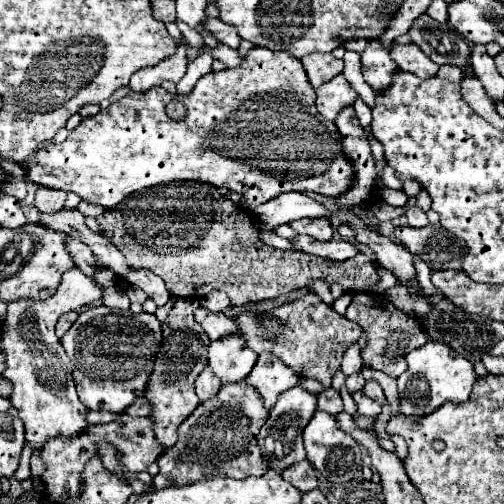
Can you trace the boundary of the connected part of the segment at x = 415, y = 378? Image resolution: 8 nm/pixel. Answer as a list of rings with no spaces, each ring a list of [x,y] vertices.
[[[426,343],[422,349],[410,351],[406,355],[406,363],[408,363],[408,369],[398,377],[398,397],[400,397],[400,413],[402,415],[406,415],[406,417],[424,417],[424,415],[432,413],[434,409],[438,409],[440,405],[448,403],[448,401],[452,401],[452,403],[468,401],[472,385],[476,381],[474,367],[468,359],[454,353],[448,345],[444,345],[444,343]]]

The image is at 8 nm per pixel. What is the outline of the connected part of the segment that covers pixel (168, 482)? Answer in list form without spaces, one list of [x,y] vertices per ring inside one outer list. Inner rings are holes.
[[[244,381],[222,385],[216,397],[200,403],[178,429],[178,441],[172,449],[158,459],[158,475],[154,477],[154,489],[180,487],[192,481],[204,481],[208,477],[260,477],[268,471],[258,445],[258,433],[268,421],[270,411],[264,409],[260,393]]]

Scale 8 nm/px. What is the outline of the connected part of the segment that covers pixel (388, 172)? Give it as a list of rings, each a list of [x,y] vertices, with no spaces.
[[[386,165],[384,167],[384,171],[382,171],[382,183],[386,185],[386,187],[390,187],[390,189],[402,189],[402,181],[398,179],[398,175],[396,175],[396,171],[390,167],[390,165]]]

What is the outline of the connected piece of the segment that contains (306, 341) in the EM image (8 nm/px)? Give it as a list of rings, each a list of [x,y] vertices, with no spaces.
[[[308,293],[306,299],[298,299],[294,303],[282,305],[280,309],[270,311],[268,317],[272,317],[276,321],[284,321],[284,325],[282,325],[282,335],[278,339],[264,341],[260,335],[260,329],[262,329],[260,317],[250,315],[248,311],[238,315],[236,325],[246,335],[250,349],[256,353],[272,353],[272,355],[280,357],[296,375],[316,379],[324,387],[330,387],[332,375],[340,369],[340,361],[342,361],[344,351],[352,343],[358,343],[358,339],[362,335],[362,327],[358,323],[338,315],[316,293]]]

